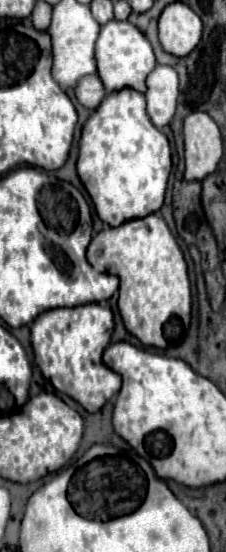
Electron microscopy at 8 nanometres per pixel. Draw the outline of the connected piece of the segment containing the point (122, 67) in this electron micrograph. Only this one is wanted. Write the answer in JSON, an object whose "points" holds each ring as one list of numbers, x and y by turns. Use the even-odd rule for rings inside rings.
{"points":[[110,20,108,24,102,26,98,42,96,42,96,62,98,62,98,76,108,94,120,92,124,88,134,88,144,94,146,92,146,76,156,66,152,46,146,40,146,36,130,22,120,22,120,20]]}

